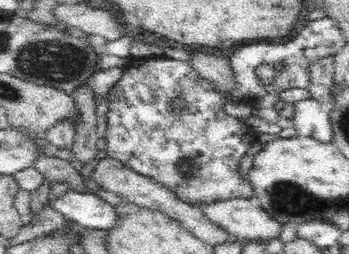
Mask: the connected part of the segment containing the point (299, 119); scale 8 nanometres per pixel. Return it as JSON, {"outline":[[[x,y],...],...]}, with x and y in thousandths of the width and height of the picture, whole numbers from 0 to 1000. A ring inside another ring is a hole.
{"outline":[[[865,390],[842,406],[842,504],[857,531],[891,531],[923,563],[954,563],[954,496],[940,421],[900,390]]]}

